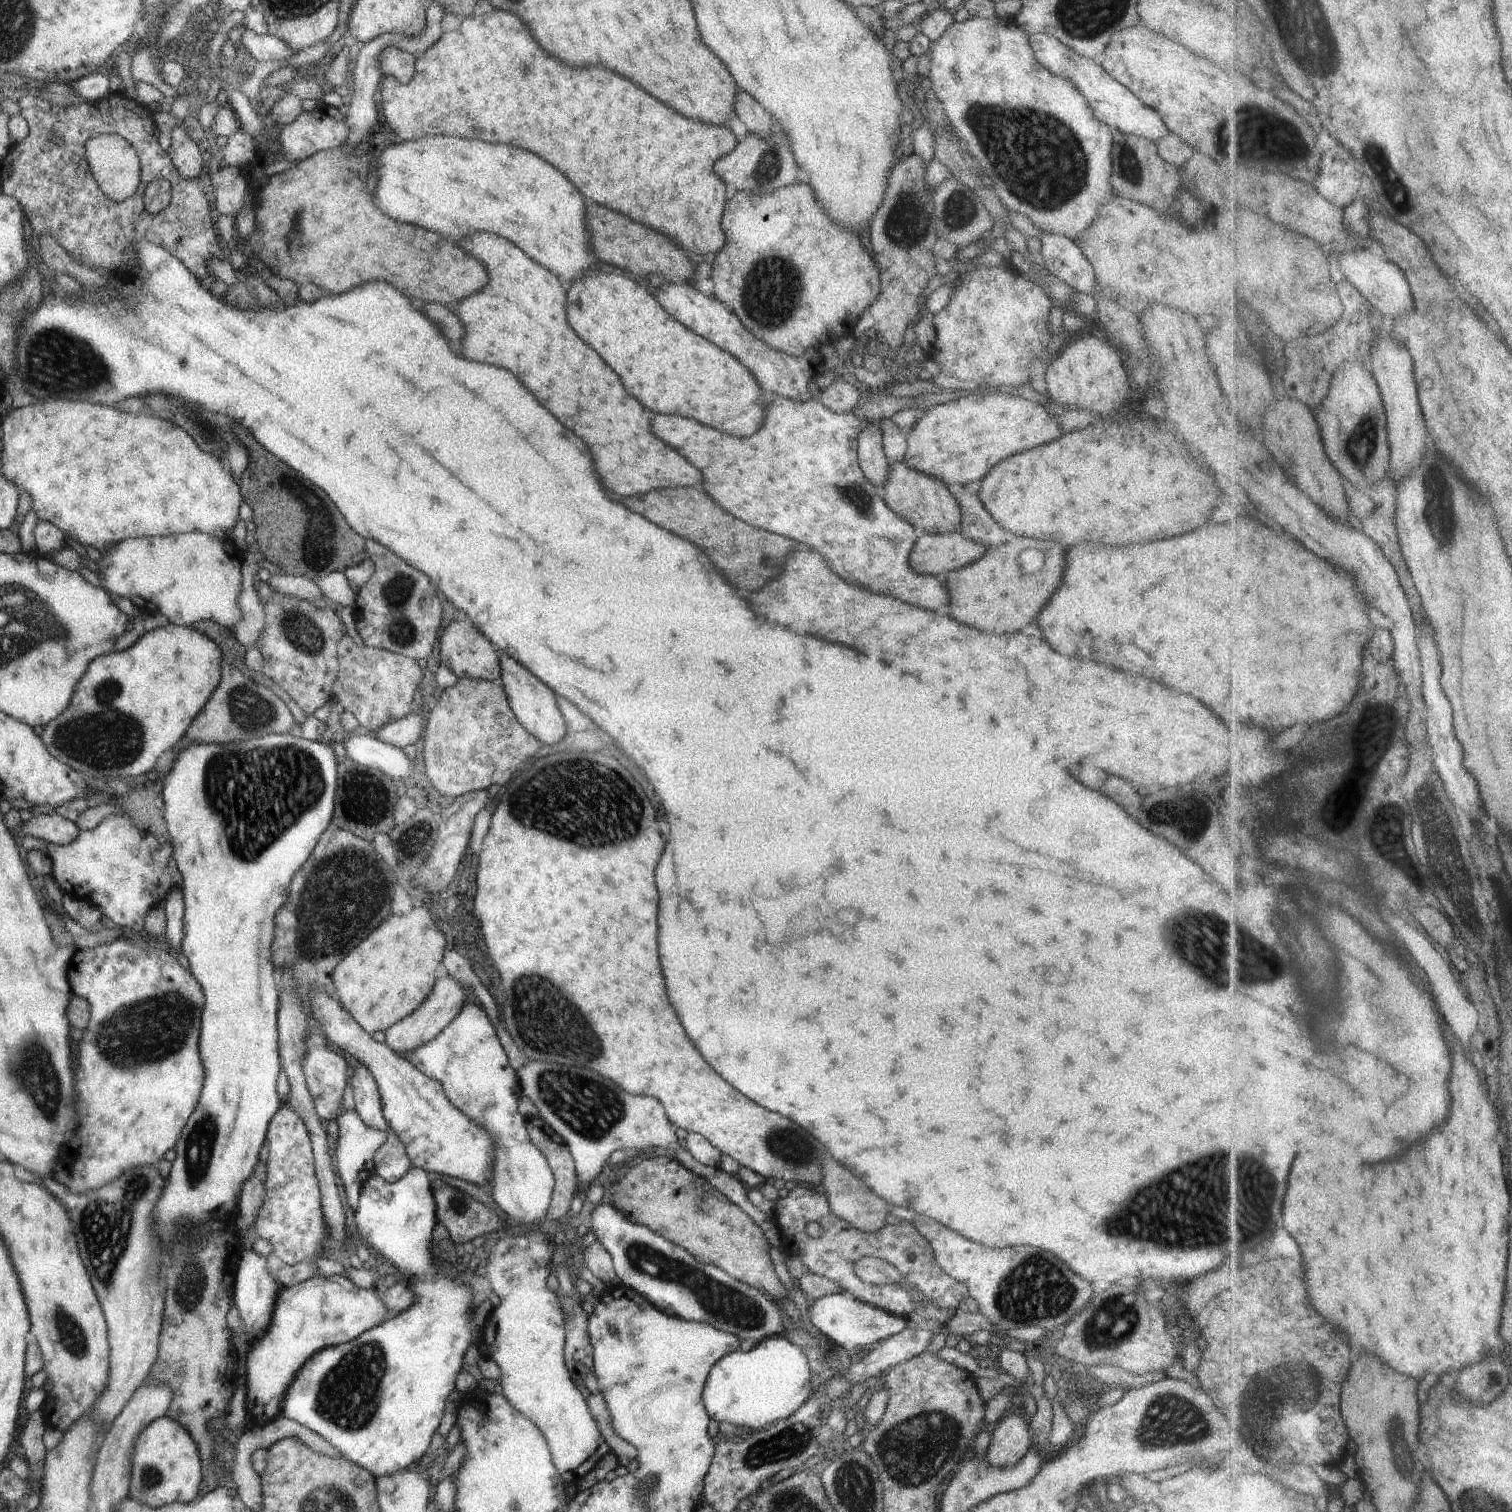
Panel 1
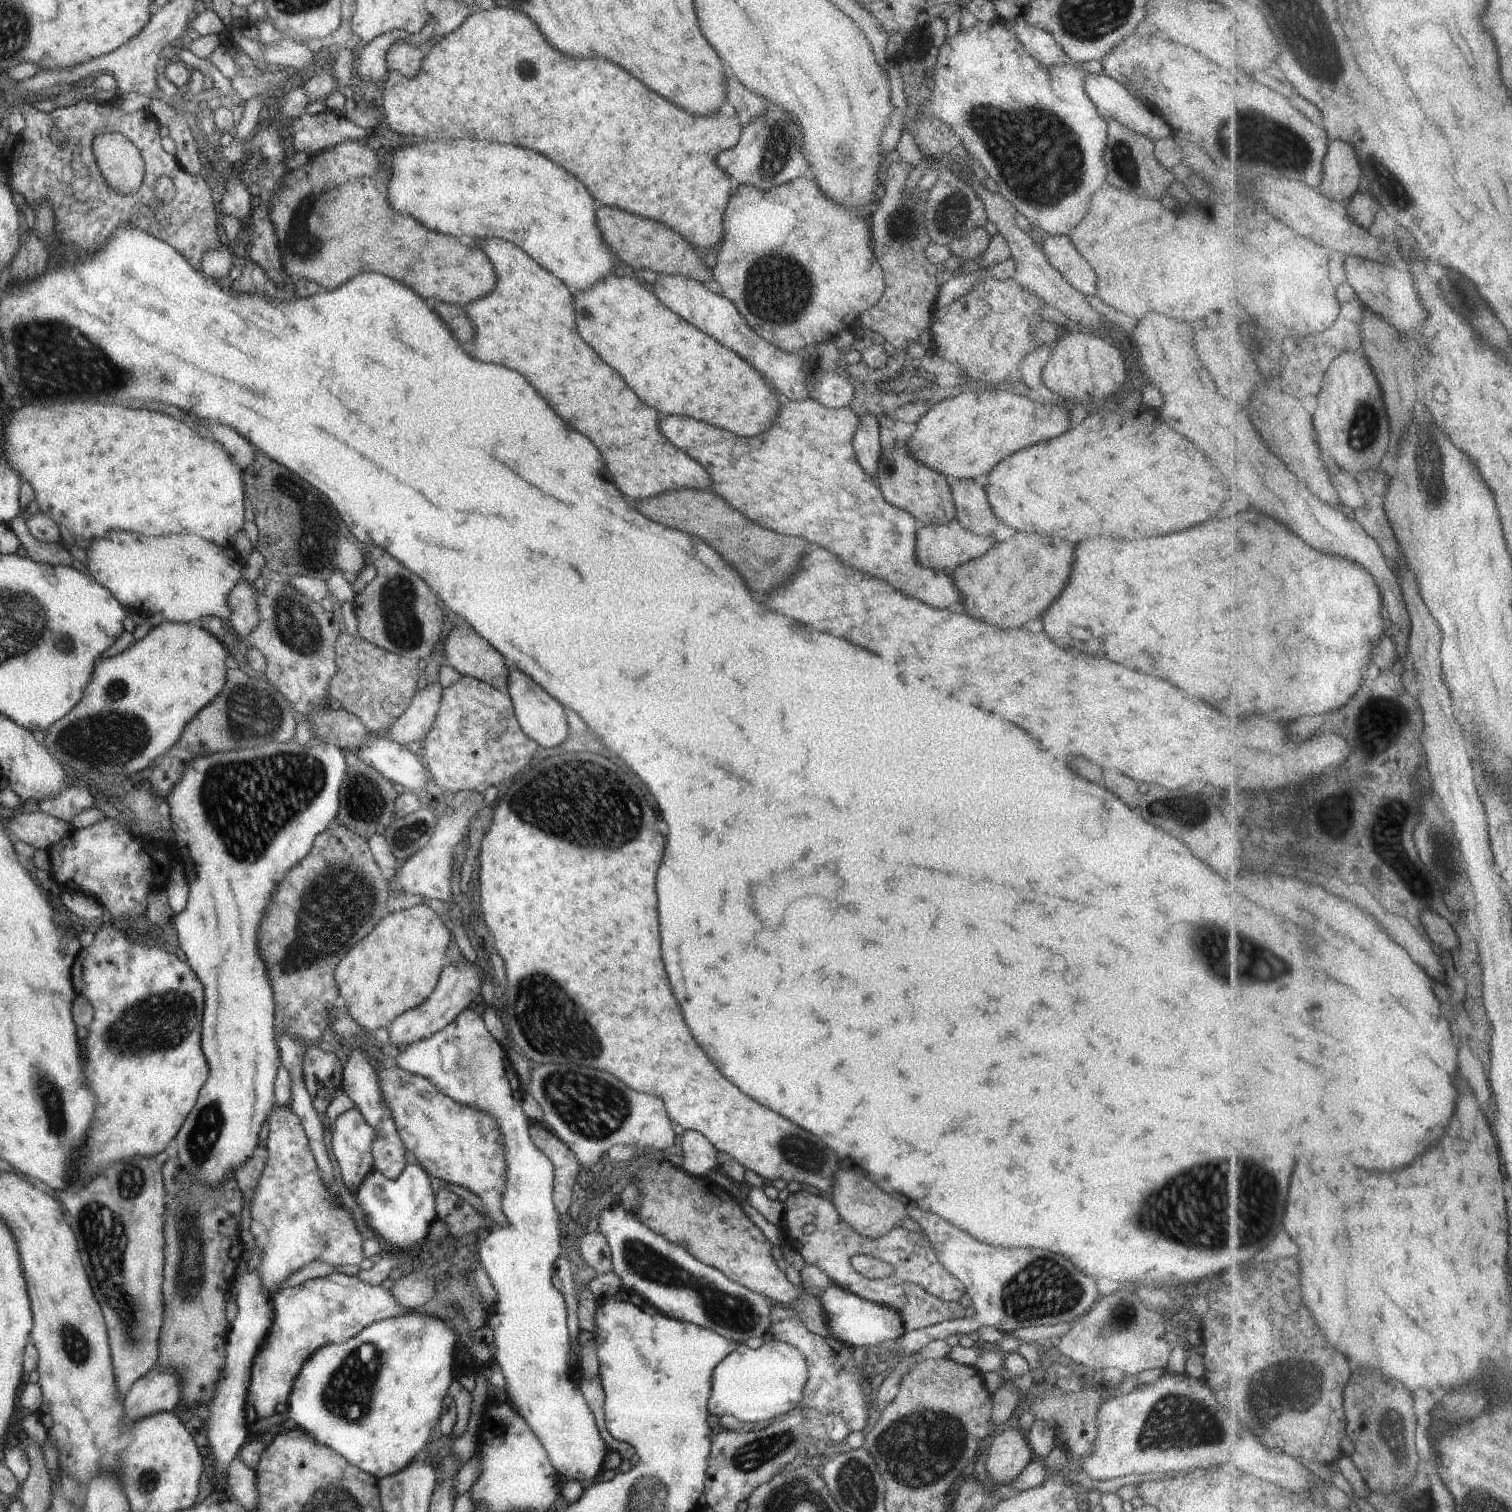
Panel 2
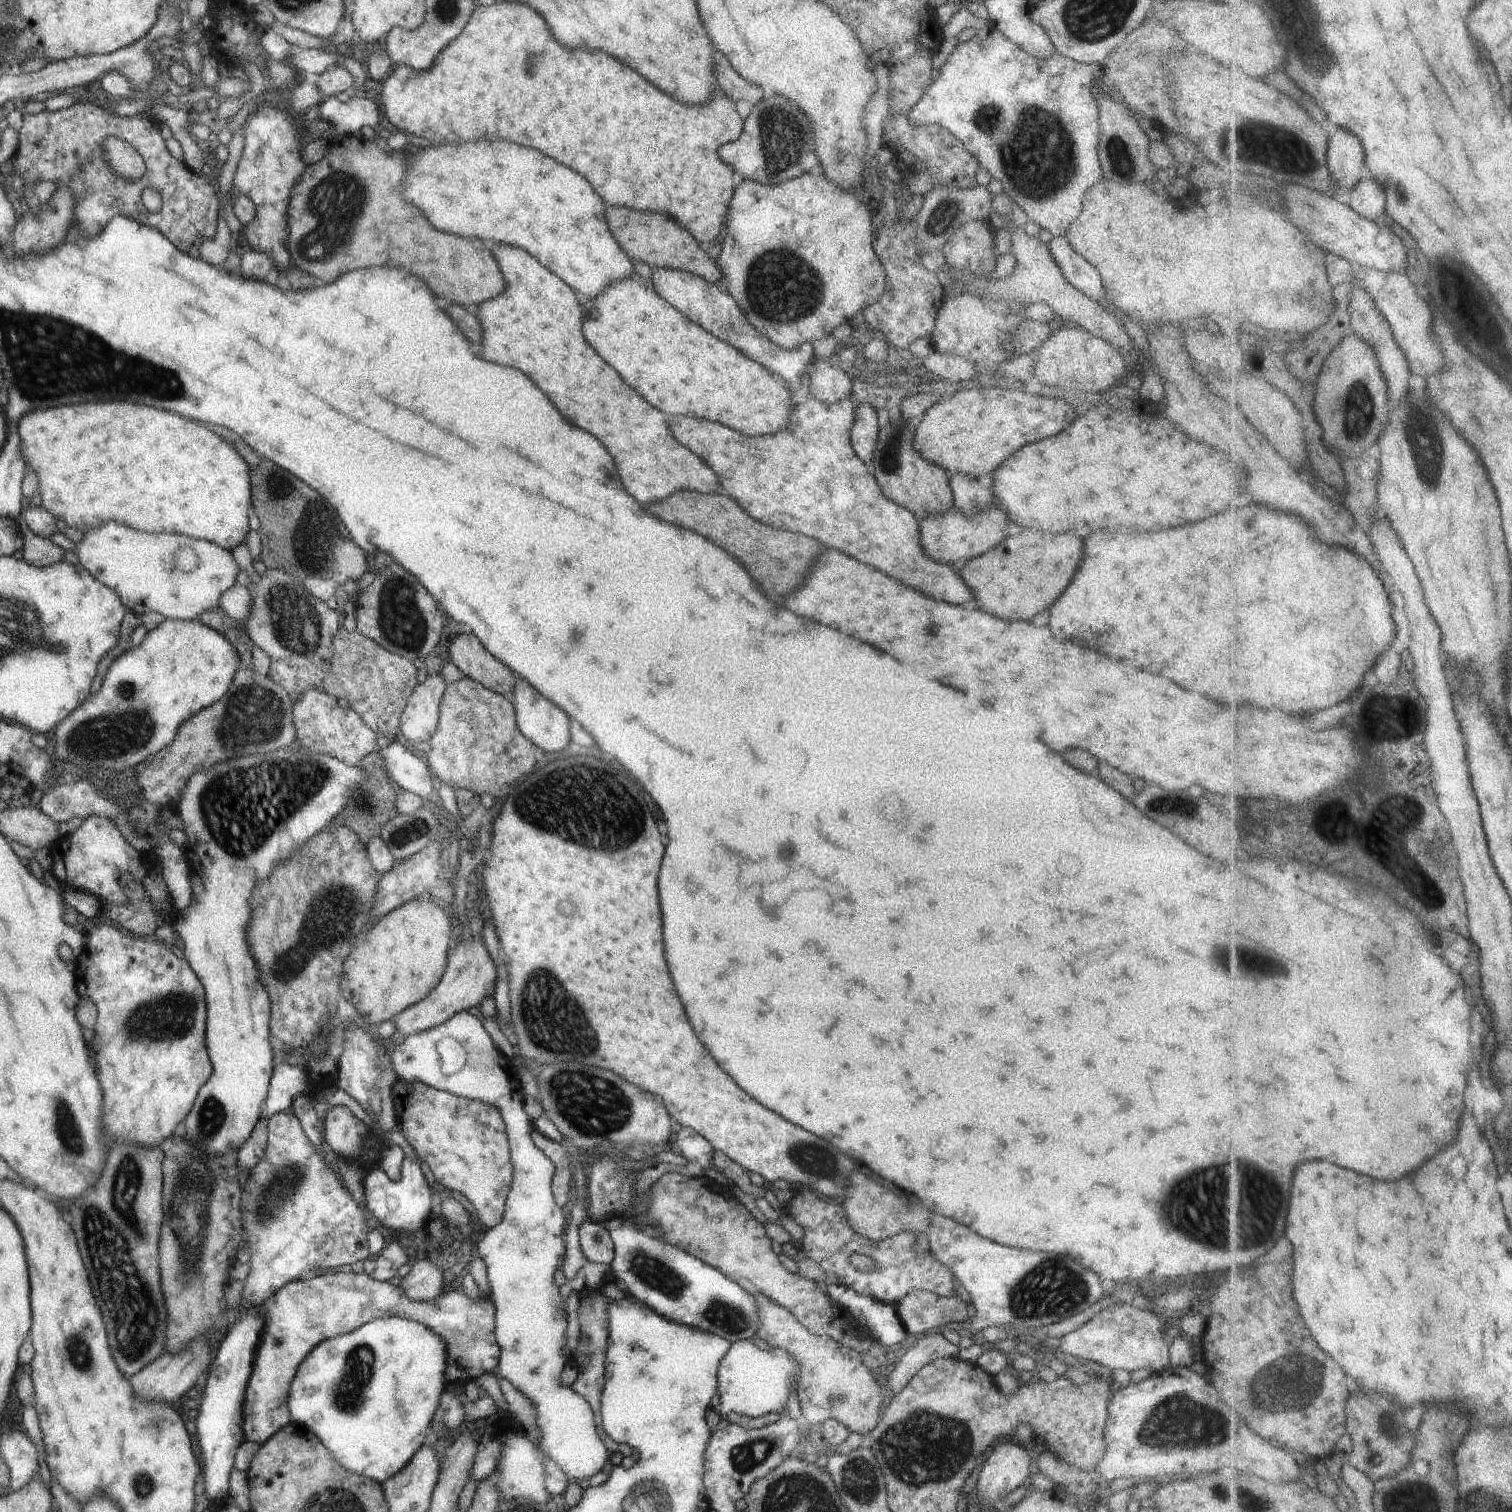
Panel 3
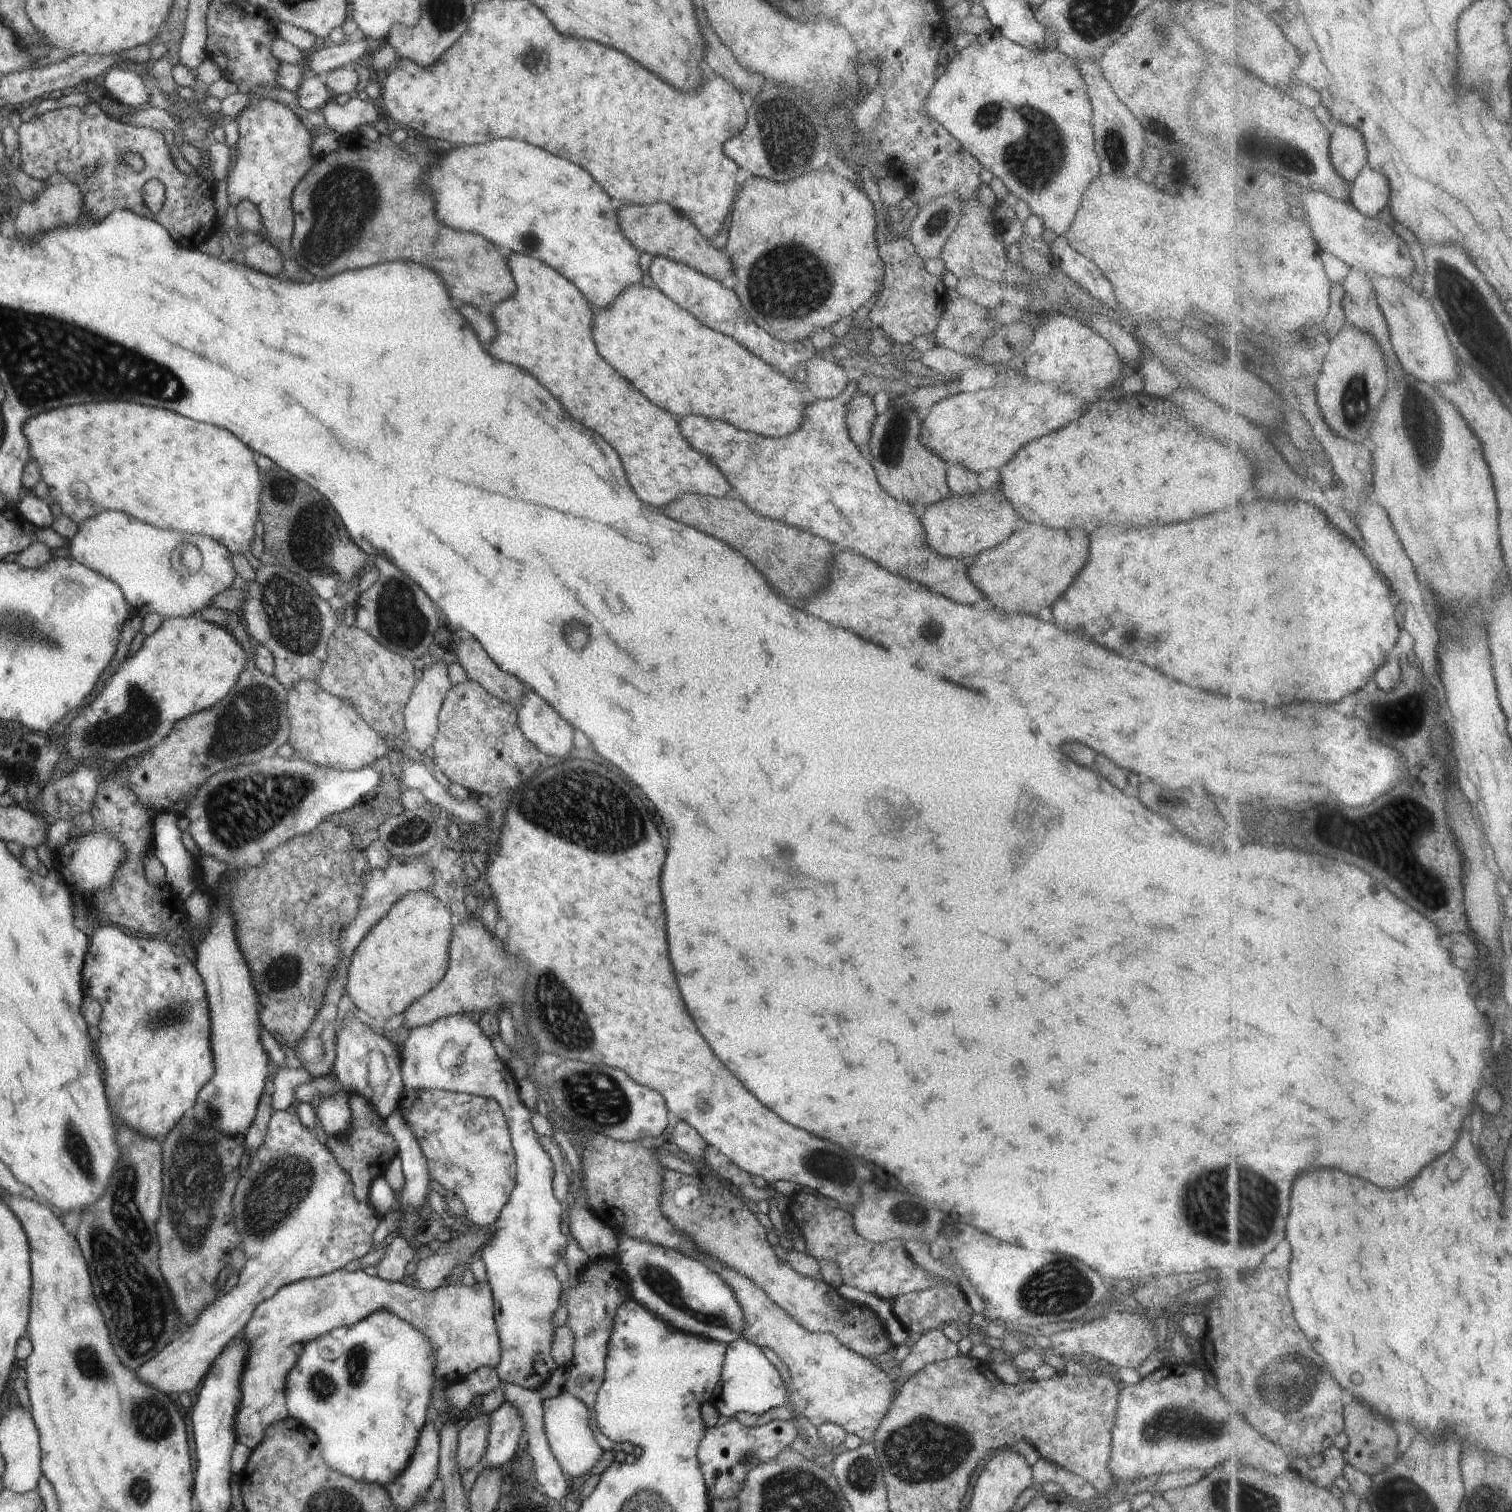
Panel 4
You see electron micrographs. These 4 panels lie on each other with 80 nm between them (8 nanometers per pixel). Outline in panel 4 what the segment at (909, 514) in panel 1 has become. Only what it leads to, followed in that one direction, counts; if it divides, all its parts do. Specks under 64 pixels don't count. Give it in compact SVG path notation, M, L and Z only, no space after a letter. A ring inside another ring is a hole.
M908 402L904 406L891 406L888 414L874 418L868 442L872 455L871 466L878 484L890 496L912 505L920 518L930 504L940 502L952 494L947 486L948 464L920 442L922 417L916 410L912 410Z

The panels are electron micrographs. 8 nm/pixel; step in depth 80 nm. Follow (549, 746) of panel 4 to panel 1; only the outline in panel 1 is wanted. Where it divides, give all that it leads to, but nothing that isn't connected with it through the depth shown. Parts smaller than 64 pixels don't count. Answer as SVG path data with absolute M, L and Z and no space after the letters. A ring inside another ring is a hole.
M498 650L499 665L501 666L501 684L505 690L510 708L519 720L519 723L524 727L524 730L537 738L544 744L556 744L560 742L567 733L567 725L558 710L556 696L553 690L542 684L532 672L526 670L522 664L518 664L515 658L509 654L502 654Z

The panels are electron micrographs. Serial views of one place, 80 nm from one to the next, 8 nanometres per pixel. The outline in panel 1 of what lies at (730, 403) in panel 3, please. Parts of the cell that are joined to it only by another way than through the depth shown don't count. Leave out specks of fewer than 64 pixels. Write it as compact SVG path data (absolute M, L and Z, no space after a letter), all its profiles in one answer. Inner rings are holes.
M614 271L590 272L570 284L566 308L572 330L602 356L620 376L626 392L642 406L662 414L694 418L738 438L760 430L760 406L764 406L765 414L770 396L763 394L755 376L734 356L670 318L637 281Z

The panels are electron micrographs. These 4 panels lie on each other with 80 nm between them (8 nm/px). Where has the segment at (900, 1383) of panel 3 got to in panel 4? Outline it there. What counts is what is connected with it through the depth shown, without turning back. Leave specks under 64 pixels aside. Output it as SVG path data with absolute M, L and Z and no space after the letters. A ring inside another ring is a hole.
M932 1329L921 1334L918 1341L910 1347L910 1352L900 1363L899 1378L895 1382L905 1383L913 1374L927 1364L960 1355L958 1345L942 1333L941 1329Z

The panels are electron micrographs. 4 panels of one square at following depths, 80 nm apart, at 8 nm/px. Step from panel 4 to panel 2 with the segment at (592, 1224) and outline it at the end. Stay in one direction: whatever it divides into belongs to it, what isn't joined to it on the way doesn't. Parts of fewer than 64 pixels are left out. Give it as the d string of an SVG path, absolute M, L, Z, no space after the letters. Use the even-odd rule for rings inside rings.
M598 1229L592 1233L587 1233L586 1230L577 1249L584 1260L583 1265L594 1268L596 1274L605 1275L613 1272L610 1247Z

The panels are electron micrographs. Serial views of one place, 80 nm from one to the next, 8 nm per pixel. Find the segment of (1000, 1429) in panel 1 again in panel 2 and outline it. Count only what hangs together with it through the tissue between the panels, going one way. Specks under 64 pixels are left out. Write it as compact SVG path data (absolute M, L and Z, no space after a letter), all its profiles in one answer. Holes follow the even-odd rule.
M1011 1425L994 1436L986 1460L986 1473L998 1485L1009 1486L1034 1458L1026 1435Z

